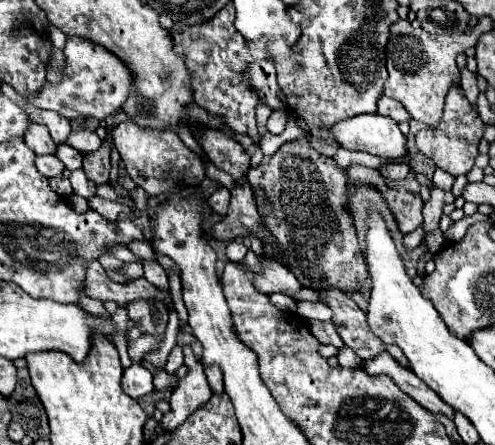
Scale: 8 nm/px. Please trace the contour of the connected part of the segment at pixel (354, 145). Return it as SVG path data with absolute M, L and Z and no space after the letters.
M377 113L345 119L339 125L331 125L327 131L339 147L349 151L365 151L385 159L407 155L405 135L399 131L397 123Z

